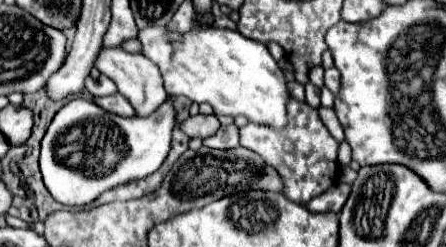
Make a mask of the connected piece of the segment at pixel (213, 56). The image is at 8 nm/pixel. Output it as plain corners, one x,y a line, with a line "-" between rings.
164,27
140,29
142,53
158,65
168,95
184,95
194,103
210,103
216,115
246,117
256,125
284,129
288,121
288,81
278,63
260,41
246,39
238,31
202,27
184,35
170,33

